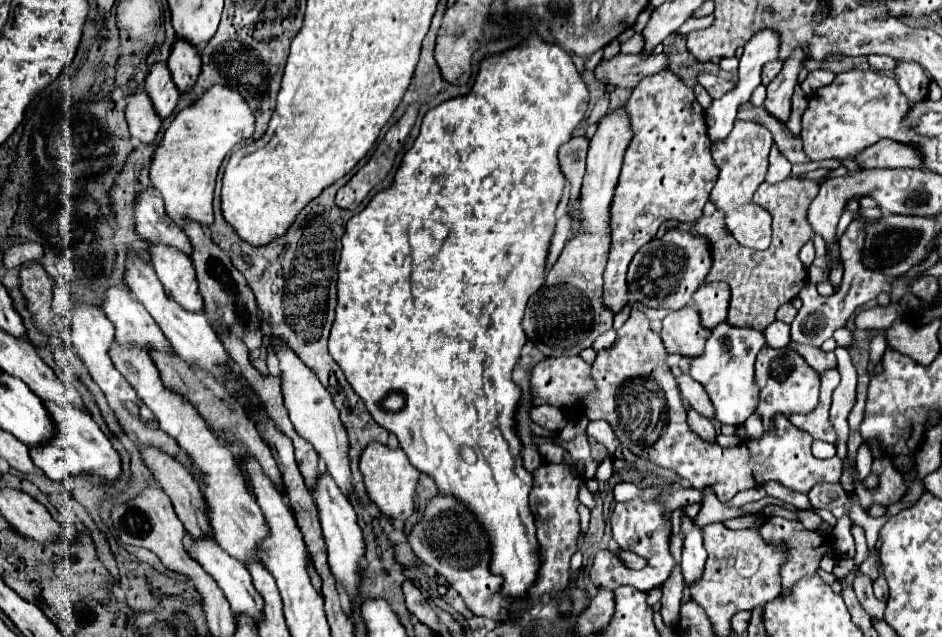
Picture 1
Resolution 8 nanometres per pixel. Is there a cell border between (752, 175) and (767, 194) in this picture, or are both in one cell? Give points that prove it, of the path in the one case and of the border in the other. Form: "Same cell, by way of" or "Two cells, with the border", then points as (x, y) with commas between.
Two cells, with the border (745, 246), (755, 250), (766, 250), (771, 245), (772, 215), (761, 205), (754, 203), (753, 200), (754, 193), (758, 190), (758, 187), (765, 182)

